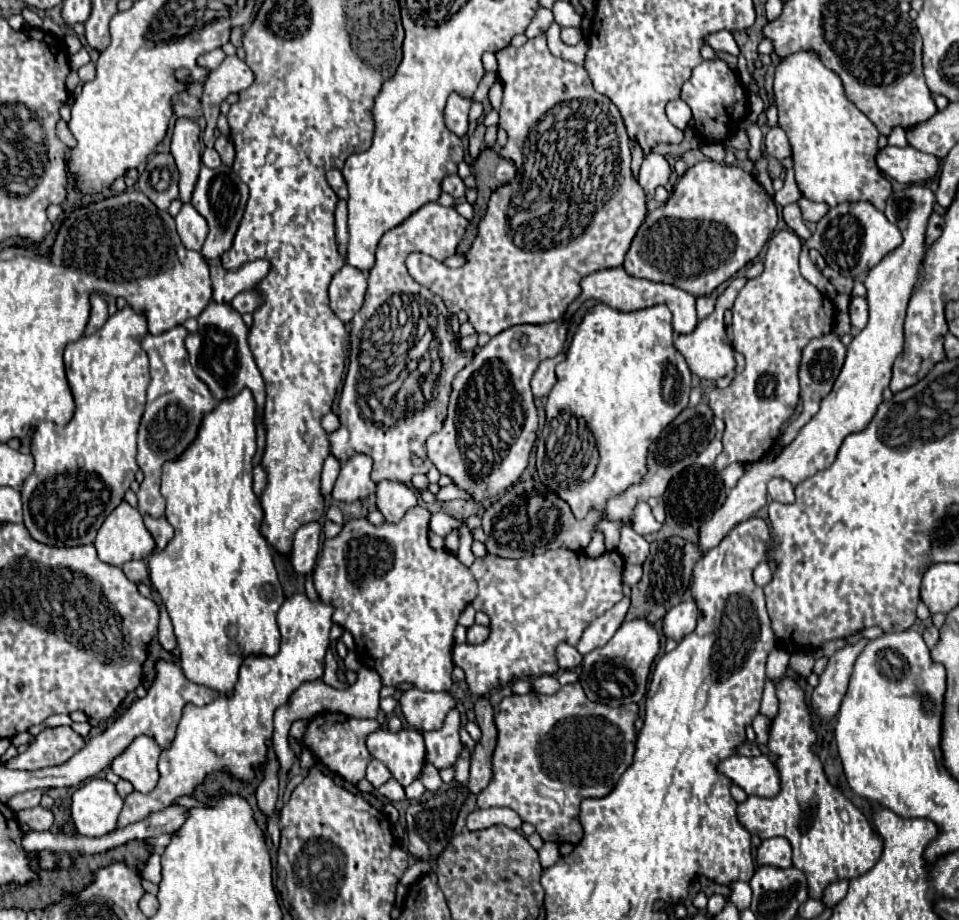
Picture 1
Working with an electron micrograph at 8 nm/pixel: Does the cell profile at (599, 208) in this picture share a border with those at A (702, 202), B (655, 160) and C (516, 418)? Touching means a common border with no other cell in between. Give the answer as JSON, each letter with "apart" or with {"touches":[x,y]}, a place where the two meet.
{"A":{"touches":[634,236]},"B":{"touches":[642,189]},"C":{"touches":[526,323]}}

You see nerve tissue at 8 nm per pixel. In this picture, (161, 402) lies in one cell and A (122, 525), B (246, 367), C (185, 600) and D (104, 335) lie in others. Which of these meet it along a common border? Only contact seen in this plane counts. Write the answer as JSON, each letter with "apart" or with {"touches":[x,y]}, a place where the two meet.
{"A":{"touches":[139,511]},"B":{"touches":[195,373]},"C":{"touches":[179,455]},"D":{"touches":[138,426]}}

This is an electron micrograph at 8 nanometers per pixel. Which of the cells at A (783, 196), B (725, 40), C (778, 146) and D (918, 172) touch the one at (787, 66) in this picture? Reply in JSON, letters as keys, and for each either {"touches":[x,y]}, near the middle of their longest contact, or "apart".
{"A":{"touches":[794,176]},"B":"apart","C":{"touches":[787,138]},"D":{"touches":[879,168]}}

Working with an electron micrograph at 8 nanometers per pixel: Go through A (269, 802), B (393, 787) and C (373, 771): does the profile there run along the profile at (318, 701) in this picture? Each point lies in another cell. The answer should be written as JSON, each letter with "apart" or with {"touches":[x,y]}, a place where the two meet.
{"A":{"touches":[276,757]},"B":"apart","C":"apart"}

